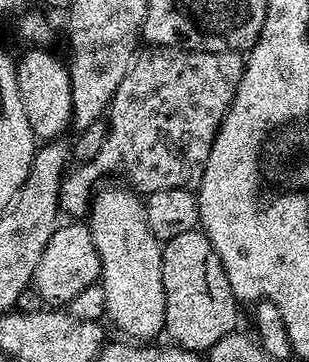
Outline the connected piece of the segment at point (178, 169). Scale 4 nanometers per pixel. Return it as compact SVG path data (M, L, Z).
M156 44L153 46L146 46L141 49L135 55L131 65L130 69L127 70L127 72L124 74L124 78L120 82L120 86L116 86L116 94L114 97L110 99L110 106L108 109L108 125L109 125L109 132L107 134L106 141L104 142L104 146L101 147L99 154L96 156L96 158L92 158L91 161L88 161L87 164L79 164L77 166L71 167L69 171L65 173L62 177L62 185L60 186L60 192L58 194L58 207L61 209L63 213L66 212L68 215L67 217L70 218L82 218L89 213L90 206L92 203L92 197L95 195L96 187L94 188L94 183L97 182L98 179L101 178L101 176L126 176L125 183L129 185L133 191L139 193L139 194L149 194L152 192L155 192L156 190L176 190L177 188L188 188L191 190L197 189L198 184L202 180L202 175L204 174L204 166L208 162L208 154L212 150L212 142L214 141L214 136L218 132L218 128L222 124L222 119L226 116L227 110L230 108L230 103L232 102L232 98L236 94L236 90L240 86L240 78L242 77L242 65L244 63L244 56L243 53L240 52L197 52L196 50L184 50L183 48L169 48L168 46L164 46L163 44Z

